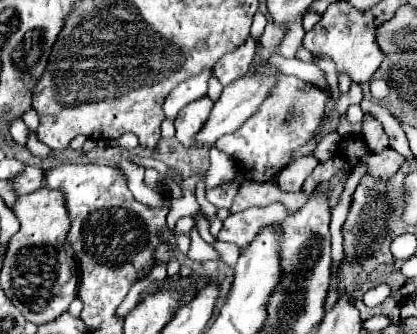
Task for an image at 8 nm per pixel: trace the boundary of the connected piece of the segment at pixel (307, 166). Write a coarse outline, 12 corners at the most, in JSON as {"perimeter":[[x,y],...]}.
{"perimeter":[[302,157],[282,175],[278,187],[294,193],[302,187],[304,179],[312,173],[318,161]]}

